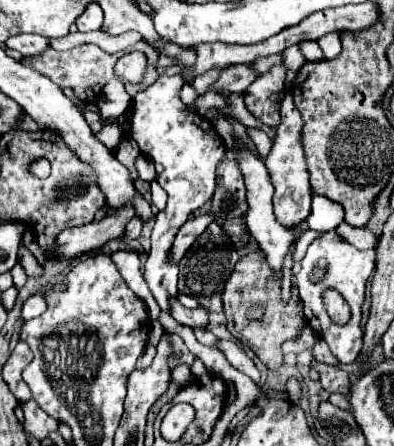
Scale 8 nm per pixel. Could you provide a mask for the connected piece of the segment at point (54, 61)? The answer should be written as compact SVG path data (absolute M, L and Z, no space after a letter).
M79 45L61 53L45 49L41 55L33 57L33 61L23 61L23 63L35 67L35 71L49 77L61 89L71 87L81 101L95 101L103 93L103 85L115 75L113 59L115 59L113 55L101 51L97 45Z

